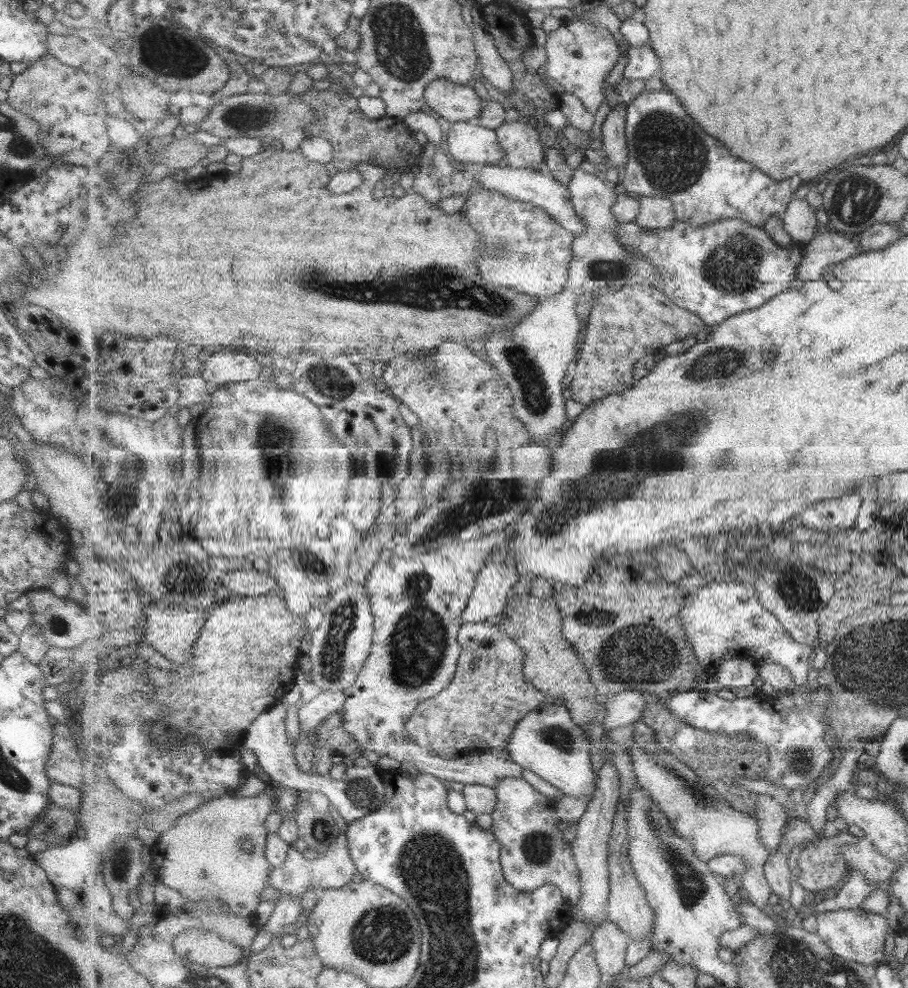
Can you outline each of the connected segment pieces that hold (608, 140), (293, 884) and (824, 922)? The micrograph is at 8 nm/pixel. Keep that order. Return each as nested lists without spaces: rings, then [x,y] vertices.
[[[619,103],[614,106],[602,125],[602,142],[600,149],[609,158],[613,166],[626,167],[629,151],[626,137],[628,105]]]
[[[341,833],[337,842],[332,844],[324,853],[320,853],[316,859],[305,857],[303,852],[298,852],[297,848],[291,845],[284,865],[271,871],[270,886],[278,890],[279,898],[283,897],[283,894],[303,896],[312,887],[314,891],[319,886],[325,889],[343,888],[353,880],[357,871],[357,865],[353,862],[348,849],[348,836],[346,833]]]
[[[861,909],[819,911],[817,914],[817,933],[833,950],[833,953],[860,964],[875,965],[883,963],[883,947],[887,934],[887,921],[879,913],[861,912]]]

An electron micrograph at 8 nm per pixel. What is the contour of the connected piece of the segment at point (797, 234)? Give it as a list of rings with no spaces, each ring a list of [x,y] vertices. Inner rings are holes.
[[[794,198],[789,203],[789,208],[783,213],[781,219],[793,240],[795,240],[797,248],[811,242],[818,233],[819,220],[815,216],[815,209],[804,198]]]

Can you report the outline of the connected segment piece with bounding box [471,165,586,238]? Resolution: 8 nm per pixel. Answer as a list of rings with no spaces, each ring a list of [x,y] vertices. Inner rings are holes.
[[[482,165],[477,167],[473,175],[474,183],[480,181],[479,187],[487,190],[496,190],[513,200],[523,202],[532,202],[541,208],[544,208],[554,219],[557,219],[569,232],[572,232],[577,238],[586,230],[585,220],[579,218],[575,205],[572,201],[570,188],[561,184],[556,178],[549,176],[546,170],[539,169],[510,169],[499,165]]]

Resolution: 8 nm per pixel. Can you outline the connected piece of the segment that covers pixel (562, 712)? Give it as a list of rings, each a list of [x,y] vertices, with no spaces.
[[[543,703],[522,718],[513,731],[513,738],[506,746],[512,759],[524,769],[531,770],[561,789],[564,795],[581,798],[588,796],[589,801],[598,789],[598,775],[591,767],[591,745],[589,732],[574,723],[570,710],[564,705]]]

